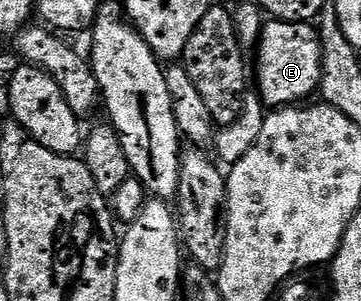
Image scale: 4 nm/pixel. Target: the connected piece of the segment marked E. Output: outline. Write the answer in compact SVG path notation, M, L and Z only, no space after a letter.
M281 19L265 22L260 31L254 67L255 90L268 109L299 104L320 86L322 47L317 28L312 23L283 23Z

